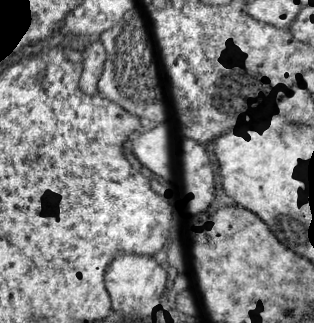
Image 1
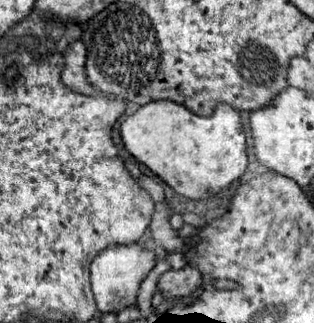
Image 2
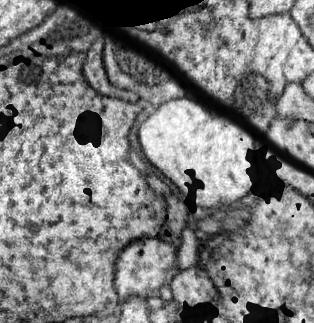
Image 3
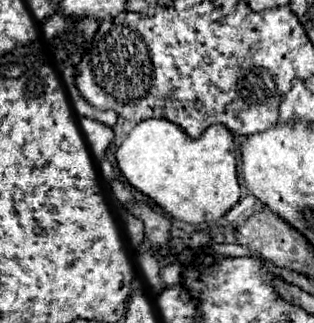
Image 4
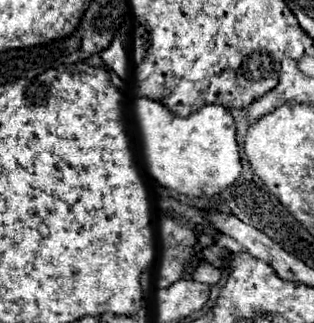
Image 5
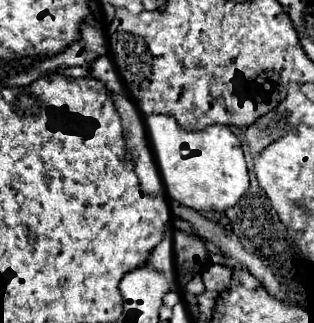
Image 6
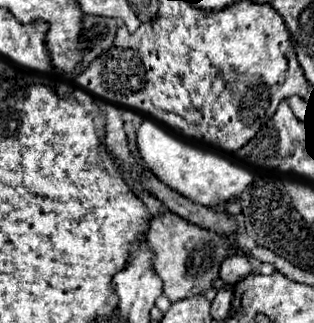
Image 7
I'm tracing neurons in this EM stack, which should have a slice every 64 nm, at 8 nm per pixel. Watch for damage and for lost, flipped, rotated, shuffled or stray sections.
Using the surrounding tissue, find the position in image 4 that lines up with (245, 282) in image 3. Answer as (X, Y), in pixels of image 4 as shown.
(226, 298)

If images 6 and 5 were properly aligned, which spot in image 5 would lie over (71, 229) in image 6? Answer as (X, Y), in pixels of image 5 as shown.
(82, 221)

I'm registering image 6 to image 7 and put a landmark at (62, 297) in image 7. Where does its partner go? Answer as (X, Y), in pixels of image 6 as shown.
(76, 292)

